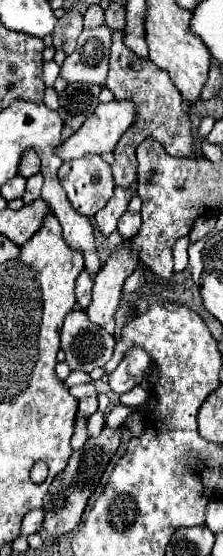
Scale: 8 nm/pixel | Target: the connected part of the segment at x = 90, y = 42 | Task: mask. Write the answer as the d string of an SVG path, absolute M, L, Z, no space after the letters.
M97 27L85 29L79 35L77 47L67 55L61 65L61 75L69 83L97 83L105 85L109 71L109 49L111 49L111 29Z

